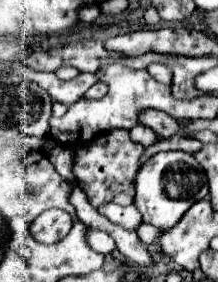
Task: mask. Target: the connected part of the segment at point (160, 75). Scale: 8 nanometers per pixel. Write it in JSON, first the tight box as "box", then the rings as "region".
{"box":[147,63,172,85],"region":[[[152,63],[147,70],[156,81],[166,85],[171,84],[172,72],[167,66],[160,63]]]}

